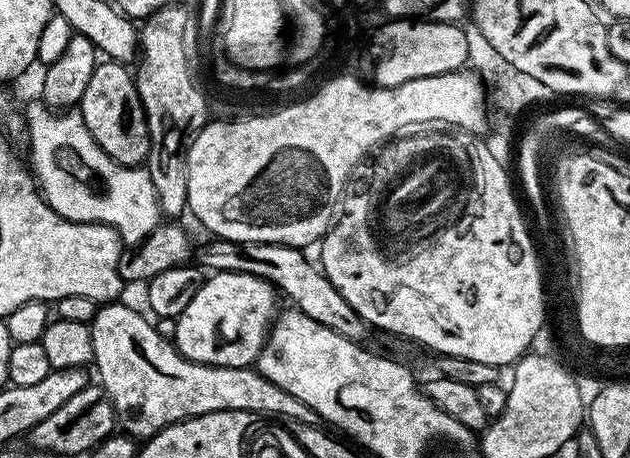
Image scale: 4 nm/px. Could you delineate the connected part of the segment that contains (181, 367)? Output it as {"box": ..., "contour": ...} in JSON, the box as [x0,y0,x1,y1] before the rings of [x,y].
{"box":[90,303,320,442],"contour":[[[104,303],[96,311],[95,319],[90,325],[95,355],[93,368],[99,371],[98,383],[103,393],[111,399],[118,427],[126,435],[136,441],[146,442],[170,424],[214,412],[258,412],[276,418],[284,416],[312,426],[320,423],[319,415],[309,406],[305,406],[305,402],[293,398],[293,394],[281,390],[281,386],[273,386],[273,382],[269,382],[269,378],[265,378],[254,367],[226,368],[198,364],[185,358],[172,341],[166,340],[157,332],[154,323],[146,315],[143,317],[137,309],[123,303]]]}

